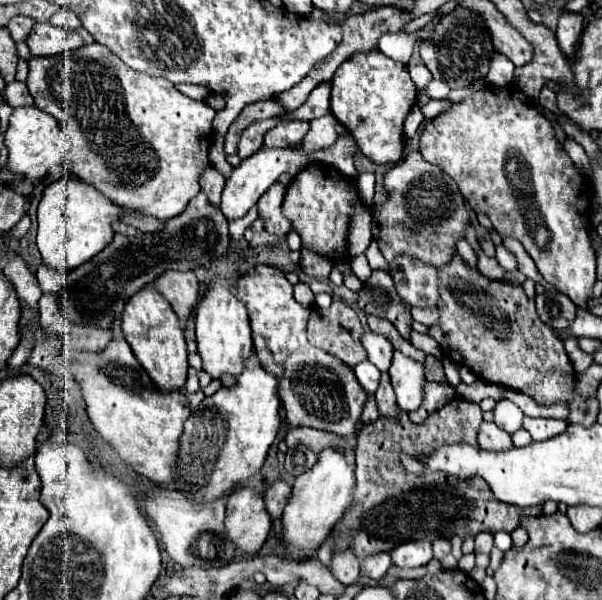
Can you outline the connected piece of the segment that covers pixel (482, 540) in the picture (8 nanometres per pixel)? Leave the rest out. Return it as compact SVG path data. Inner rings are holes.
M481 532L475 536L475 552L491 554L491 548L493 548L493 536L489 532Z

